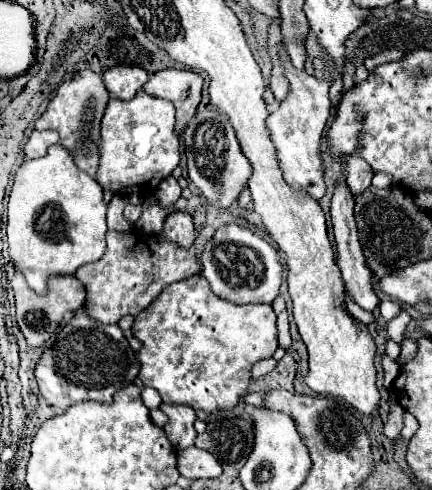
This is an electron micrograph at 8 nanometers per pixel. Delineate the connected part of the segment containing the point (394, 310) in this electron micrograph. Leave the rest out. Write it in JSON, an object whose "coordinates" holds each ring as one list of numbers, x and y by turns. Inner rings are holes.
{"coordinates":[[382,301,380,303,380,313,387,321,394,319,400,311,402,311,402,307,398,301]]}

